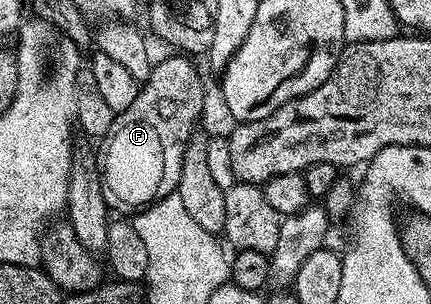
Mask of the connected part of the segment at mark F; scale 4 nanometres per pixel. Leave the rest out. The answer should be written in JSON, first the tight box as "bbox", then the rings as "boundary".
{"bbox":[99,55,205,211],"boundary":[[[172,55],[152,65],[151,74],[142,82],[137,99],[133,99],[133,103],[129,103],[125,112],[118,114],[111,124],[111,132],[102,142],[103,153],[101,149],[99,157],[99,178],[108,206],[124,205],[130,211],[139,211],[178,190],[183,152],[202,115],[205,77],[191,61],[194,60],[187,55]]]}

